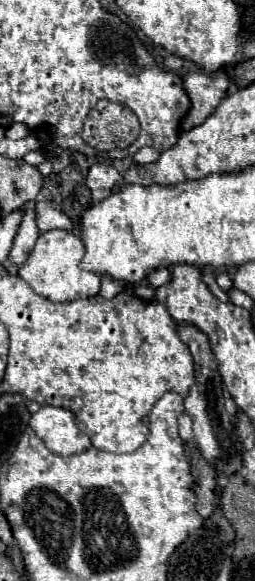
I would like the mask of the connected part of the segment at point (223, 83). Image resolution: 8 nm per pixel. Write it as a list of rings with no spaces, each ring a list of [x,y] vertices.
[[[215,70],[211,74],[195,72],[187,74],[183,84],[191,98],[191,110],[183,118],[183,122],[189,122],[185,124],[185,130],[189,130],[199,122],[205,122],[207,114],[211,114],[211,110],[215,110],[215,106],[219,106],[219,102],[227,96],[225,92],[229,86],[229,76],[225,70]]]

